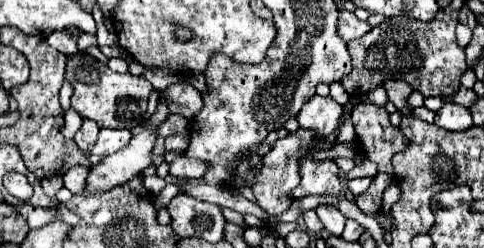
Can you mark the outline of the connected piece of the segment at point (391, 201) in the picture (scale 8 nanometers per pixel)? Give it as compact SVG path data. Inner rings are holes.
M392 184L383 194L382 212L391 215L392 206L399 200L400 188L398 184Z

